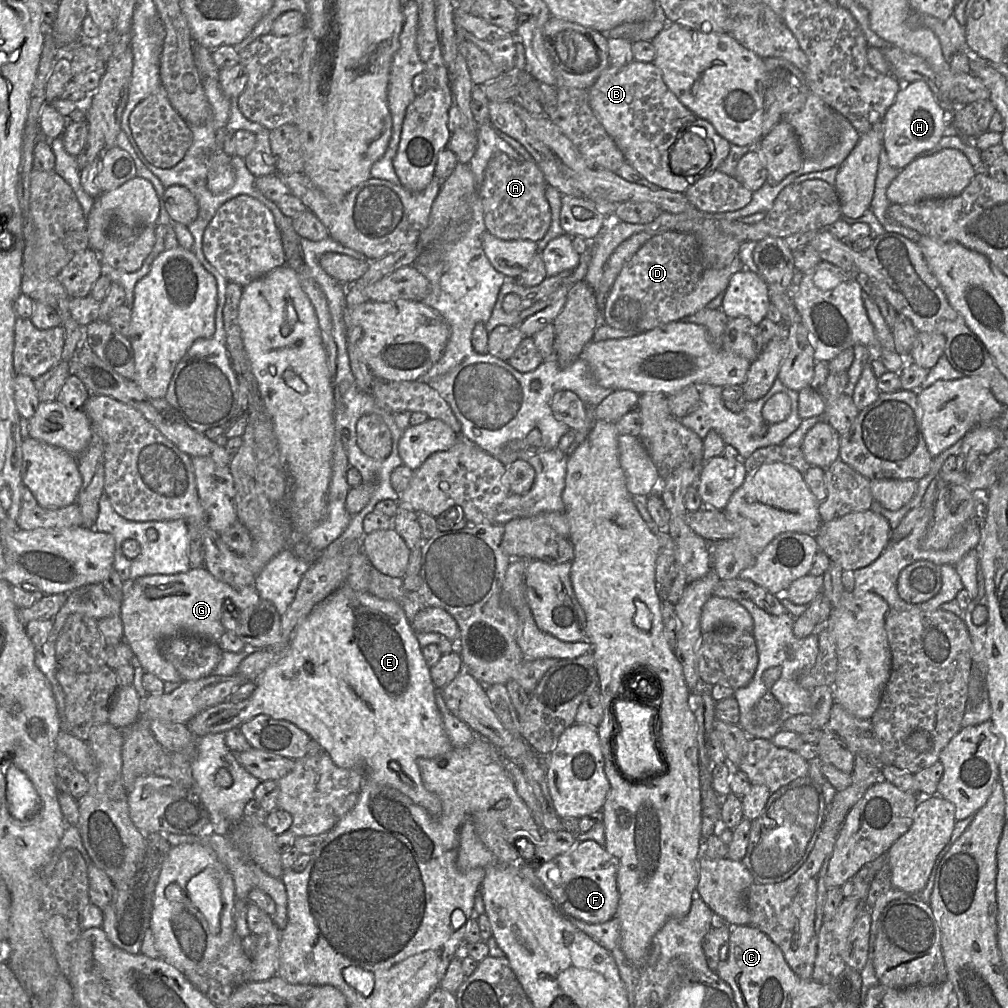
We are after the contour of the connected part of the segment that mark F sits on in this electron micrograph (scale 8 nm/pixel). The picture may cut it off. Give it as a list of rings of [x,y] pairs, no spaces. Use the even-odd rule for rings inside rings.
[[[593,840],[576,841],[566,853],[535,867],[541,887],[565,914],[590,924],[604,923],[617,911],[619,859]]]

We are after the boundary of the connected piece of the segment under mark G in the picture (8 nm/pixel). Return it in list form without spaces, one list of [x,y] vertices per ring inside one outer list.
[[[205,567],[191,568],[188,572],[172,575],[141,576],[134,580],[129,595],[121,603],[120,616],[124,626],[123,639],[128,643],[133,655],[138,658],[145,671],[156,675],[164,682],[182,682],[179,672],[161,654],[160,644],[169,637],[181,634],[194,635],[212,642],[219,642],[219,639],[226,631],[222,623],[224,610],[230,614],[230,610],[233,609],[238,612],[243,611],[257,605],[259,601],[260,597],[255,584],[235,589],[231,585],[216,579]]]

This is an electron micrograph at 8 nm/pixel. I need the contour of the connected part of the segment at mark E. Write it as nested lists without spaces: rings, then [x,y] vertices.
[[[344,583],[322,602],[317,604],[300,622],[290,639],[286,652],[276,662],[268,666],[257,678],[256,689],[252,696],[240,702],[226,701],[206,708],[191,718],[186,723],[186,726],[195,737],[201,738],[209,734],[224,733],[229,729],[240,727],[244,722],[260,714],[268,715],[275,720],[289,721],[307,733],[311,739],[315,740],[330,756],[337,767],[343,769],[358,769],[364,774],[364,782],[369,781],[400,791],[408,796],[415,804],[424,808],[432,818],[437,819],[442,813],[441,801],[435,794],[429,792],[424,787],[417,764],[419,758],[439,758],[453,748],[444,729],[441,713],[435,703],[436,690],[431,680],[429,667],[422,656],[416,633],[412,629],[410,621],[406,618],[399,604],[392,600],[380,599],[370,592],[355,591]]]

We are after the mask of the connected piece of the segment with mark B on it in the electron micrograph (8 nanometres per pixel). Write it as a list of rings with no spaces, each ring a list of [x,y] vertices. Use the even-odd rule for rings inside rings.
[[[633,60],[621,67],[610,65],[590,88],[589,104],[623,152],[626,162],[661,189],[685,194],[695,182],[716,171],[730,152],[731,143],[708,120],[700,118],[682,104],[665,84],[661,71],[653,62]],[[686,131],[705,139],[711,151],[708,166],[699,174],[688,177],[674,174],[670,167],[671,148]]]

